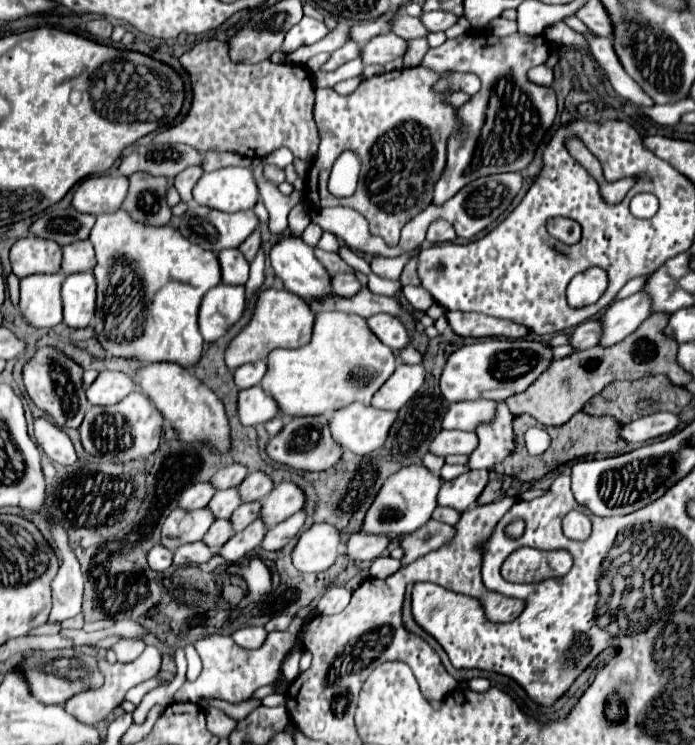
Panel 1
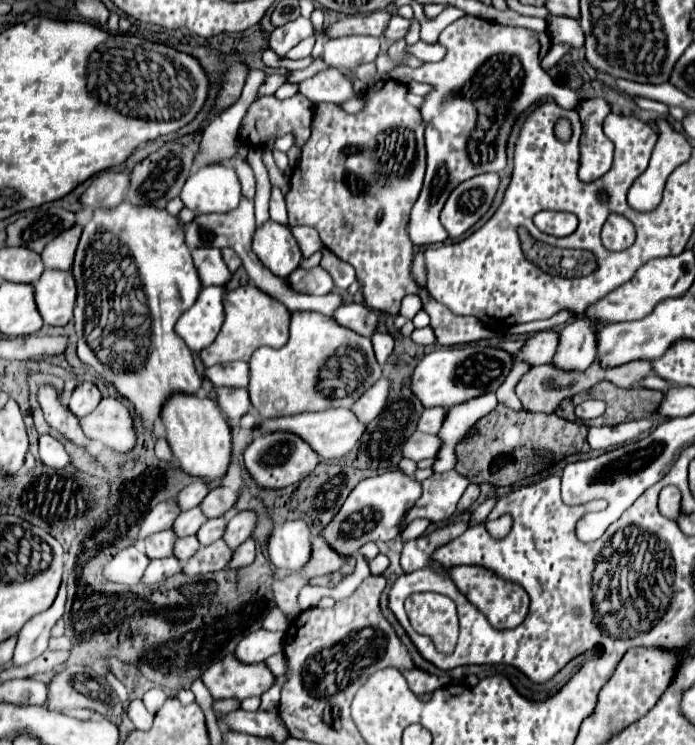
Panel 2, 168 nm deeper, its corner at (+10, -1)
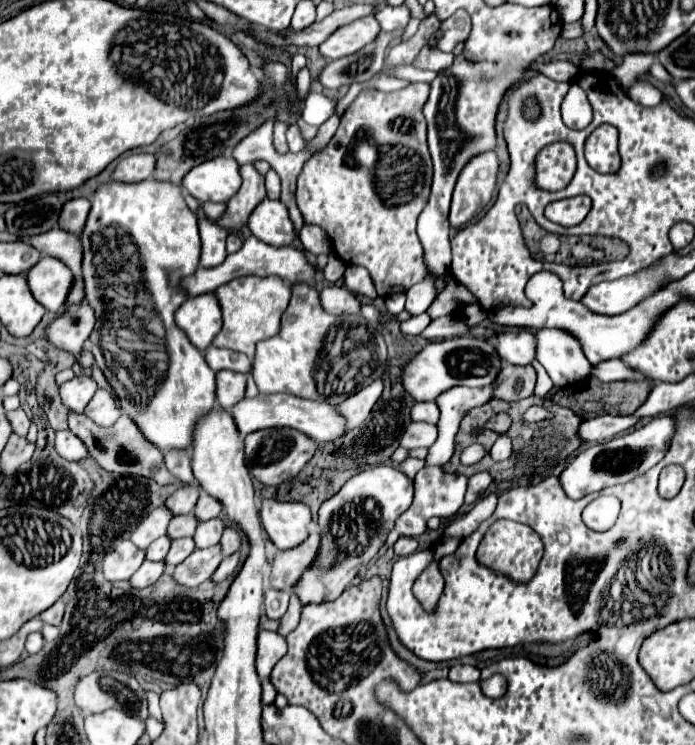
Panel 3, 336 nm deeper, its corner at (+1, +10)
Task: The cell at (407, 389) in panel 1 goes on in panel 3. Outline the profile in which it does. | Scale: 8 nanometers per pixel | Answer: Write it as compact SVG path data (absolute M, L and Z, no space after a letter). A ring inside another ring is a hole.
M379 378L373 384L365 386L363 390L351 394L345 402L341 402L337 406L337 410L347 418L347 426L349 428L357 428L357 426L361 426L367 420L371 408L381 398L381 388L383 388L383 380Z

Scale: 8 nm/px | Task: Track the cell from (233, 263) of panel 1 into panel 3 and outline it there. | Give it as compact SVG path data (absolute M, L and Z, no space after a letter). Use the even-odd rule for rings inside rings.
M201 220L199 222L199 234L201 234L201 266L203 268L215 268L217 264L225 262L227 250L225 250L225 238L227 232L223 232L215 222Z

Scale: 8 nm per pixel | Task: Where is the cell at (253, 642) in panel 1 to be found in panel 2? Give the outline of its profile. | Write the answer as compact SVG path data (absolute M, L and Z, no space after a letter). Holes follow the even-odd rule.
M258 629L246 635L236 647L236 659L242 663L262 663L284 649L284 633Z

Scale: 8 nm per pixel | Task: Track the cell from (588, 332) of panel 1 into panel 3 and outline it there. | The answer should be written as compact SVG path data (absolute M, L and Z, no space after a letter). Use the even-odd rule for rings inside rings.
M533 330L505 332L497 338L497 352L509 364L531 364L535 360L533 348Z

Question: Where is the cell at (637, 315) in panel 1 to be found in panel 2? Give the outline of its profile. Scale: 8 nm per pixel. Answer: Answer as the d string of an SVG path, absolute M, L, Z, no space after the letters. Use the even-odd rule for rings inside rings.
M574 317L558 331L558 349L552 357L552 365L560 371L586 371L596 357L596 323L588 323L586 319Z

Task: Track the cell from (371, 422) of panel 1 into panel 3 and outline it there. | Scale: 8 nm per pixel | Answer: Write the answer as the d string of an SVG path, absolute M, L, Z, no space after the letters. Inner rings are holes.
M259 394L253 400L243 398L239 404L233 406L231 416L235 418L235 424L241 434L249 434L249 432L263 430L263 428L295 428L321 444L321 442L333 442L349 432L345 418L329 402L305 400L305 398L297 398L291 394L271 394L271 396Z

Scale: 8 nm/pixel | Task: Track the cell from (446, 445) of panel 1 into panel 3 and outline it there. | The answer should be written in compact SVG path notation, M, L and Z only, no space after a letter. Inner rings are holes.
M411 422L401 436L401 446L407 450L413 448L431 448L437 440L437 428L427 422Z

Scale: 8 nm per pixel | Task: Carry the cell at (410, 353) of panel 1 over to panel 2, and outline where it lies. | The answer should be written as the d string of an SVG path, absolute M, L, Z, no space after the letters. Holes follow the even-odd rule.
M376 329L372 333L372 345L374 345L374 353L376 353L376 359L380 365L384 365L384 361L388 359L388 355L392 353L392 347L394 347L394 339L390 333L384 333L380 329Z

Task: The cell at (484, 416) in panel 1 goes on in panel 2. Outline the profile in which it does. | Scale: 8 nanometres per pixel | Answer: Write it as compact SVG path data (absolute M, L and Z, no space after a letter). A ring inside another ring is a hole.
M432 407L432 409L424 409L424 413L418 419L416 429L422 433L430 433L436 435L440 429L440 423L444 421L444 407Z

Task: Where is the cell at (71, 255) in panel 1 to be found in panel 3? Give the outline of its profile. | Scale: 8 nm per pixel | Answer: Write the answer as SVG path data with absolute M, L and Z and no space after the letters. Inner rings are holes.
M75 198L75 200L65 202L63 212L59 216L59 228L69 234L81 236L85 228L85 220L89 216L89 208L91 208L91 202L85 198Z

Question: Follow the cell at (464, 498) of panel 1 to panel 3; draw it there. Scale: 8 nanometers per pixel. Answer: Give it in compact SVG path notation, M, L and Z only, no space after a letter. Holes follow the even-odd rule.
M425 466L415 476L415 498L413 498L413 504L409 506L409 510L401 518L397 518L395 532L399 536L419 536L419 534L423 534L425 522L431 516L439 516L439 518L455 516L457 510L463 504L465 488L467 488L467 478L465 476L445 472L443 466Z

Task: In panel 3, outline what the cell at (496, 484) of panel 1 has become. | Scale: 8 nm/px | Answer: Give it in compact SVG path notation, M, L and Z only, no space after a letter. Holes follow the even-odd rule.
M479 472L479 474L471 476L471 478L469 478L469 486L467 486L465 504L473 504L473 502L477 502L477 500L485 494L487 486L491 484L491 480L493 480L493 478L491 478L487 472Z

